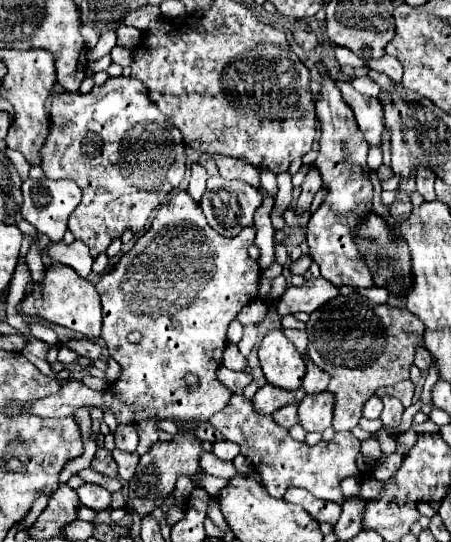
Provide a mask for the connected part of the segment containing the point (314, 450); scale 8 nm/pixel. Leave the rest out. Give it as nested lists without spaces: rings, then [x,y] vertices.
[[[233,395],[227,407],[215,417],[209,419],[209,423],[221,431],[221,435],[237,443],[241,447],[241,455],[251,461],[255,471],[261,475],[261,483],[267,489],[267,493],[275,499],[283,499],[285,491],[291,487],[303,487],[311,491],[317,499],[343,503],[345,497],[341,493],[341,481],[345,477],[355,477],[359,473],[355,457],[359,453],[359,439],[355,439],[349,431],[335,433],[333,441],[325,443],[319,441],[317,445],[309,447],[307,443],[299,443],[289,437],[287,429],[279,427],[271,415],[263,417],[253,409],[253,403],[245,399],[243,395]]]

